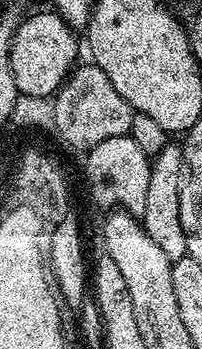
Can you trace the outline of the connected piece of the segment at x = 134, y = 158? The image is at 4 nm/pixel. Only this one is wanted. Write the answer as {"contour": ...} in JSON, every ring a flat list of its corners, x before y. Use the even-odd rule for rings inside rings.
{"contour":[[129,133,121,137,109,137,109,141,93,145,84,159,87,160,83,163,83,179,97,206,118,209,136,217,142,216,145,197,149,194,151,159]]}

